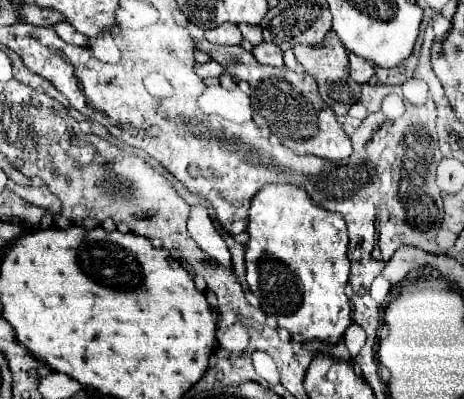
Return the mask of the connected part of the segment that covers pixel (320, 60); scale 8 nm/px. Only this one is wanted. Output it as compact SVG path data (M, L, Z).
M330 31L322 43L318 45L300 45L300 47L294 47L294 55L298 59L298 63L304 67L304 71L308 75L312 75L318 83L318 91L324 99L324 103L328 107L334 109L334 113L338 117L346 115L348 109L358 103L360 99L360 85L356 81L350 79L350 65L348 65L348 51L344 49L344 45L340 43L340 39L336 37L334 31Z

